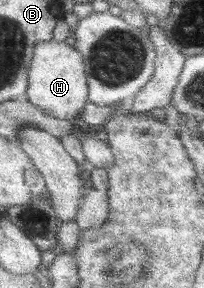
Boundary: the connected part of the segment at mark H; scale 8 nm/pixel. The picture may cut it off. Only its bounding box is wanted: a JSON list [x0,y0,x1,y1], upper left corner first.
[26,40,89,122]

